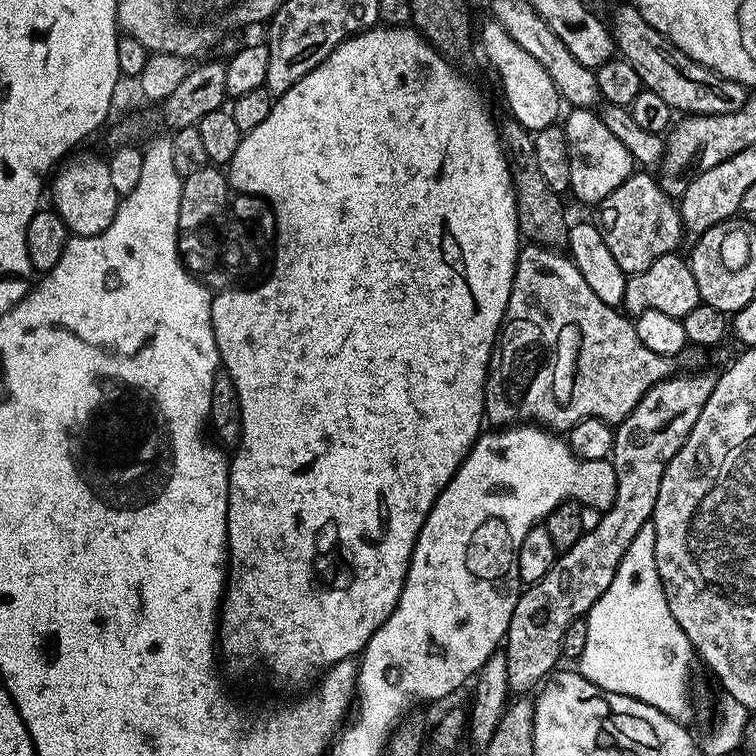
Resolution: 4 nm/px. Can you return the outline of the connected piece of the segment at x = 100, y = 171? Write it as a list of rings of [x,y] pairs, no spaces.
[[[84,156],[81,160],[71,160],[55,173],[56,185],[53,188],[51,185],[50,188],[53,200],[51,203],[54,205],[54,211],[68,223],[68,230],[72,236],[97,236],[110,226],[118,203],[107,159]]]

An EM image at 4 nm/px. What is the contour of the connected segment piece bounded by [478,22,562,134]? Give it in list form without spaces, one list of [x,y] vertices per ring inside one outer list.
[[[489,22],[484,29],[478,32],[478,48],[484,51],[484,56],[488,59],[490,67],[496,71],[496,76],[500,79],[500,88],[504,91],[504,100],[508,103],[511,119],[518,121],[529,132],[535,134],[546,126],[557,123],[561,119],[562,101],[560,92],[554,86],[554,78],[546,74],[546,70],[506,30],[502,25]]]

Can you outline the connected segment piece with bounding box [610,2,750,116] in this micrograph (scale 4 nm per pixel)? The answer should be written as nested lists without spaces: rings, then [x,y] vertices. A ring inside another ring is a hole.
[[[635,3],[620,4],[610,20],[610,35],[615,51],[634,70],[638,70],[638,78],[642,78],[647,91],[659,94],[669,106],[680,114],[694,116],[721,116],[734,114],[748,101],[750,92],[747,87],[730,78],[718,75],[714,70],[694,62],[682,50],[678,50],[636,8]]]

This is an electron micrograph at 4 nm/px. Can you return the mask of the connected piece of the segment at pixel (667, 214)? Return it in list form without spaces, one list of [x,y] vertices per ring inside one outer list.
[[[644,170],[633,171],[632,176],[630,178],[626,178],[626,182],[622,182],[622,186],[618,186],[618,190],[614,190],[614,194],[607,196],[607,198],[598,205],[597,212],[600,213],[594,217],[594,223],[600,229],[602,241],[606,242],[606,247],[610,250],[611,254],[613,254],[615,261],[618,262],[618,266],[620,266],[623,272],[627,274],[646,270],[646,266],[650,266],[650,262],[654,262],[658,258],[662,258],[667,252],[676,252],[677,249],[679,249],[678,246],[680,244],[680,239],[685,239],[686,236],[684,223],[680,220],[680,209],[677,201],[660,187],[660,181],[655,175],[649,174]]]

